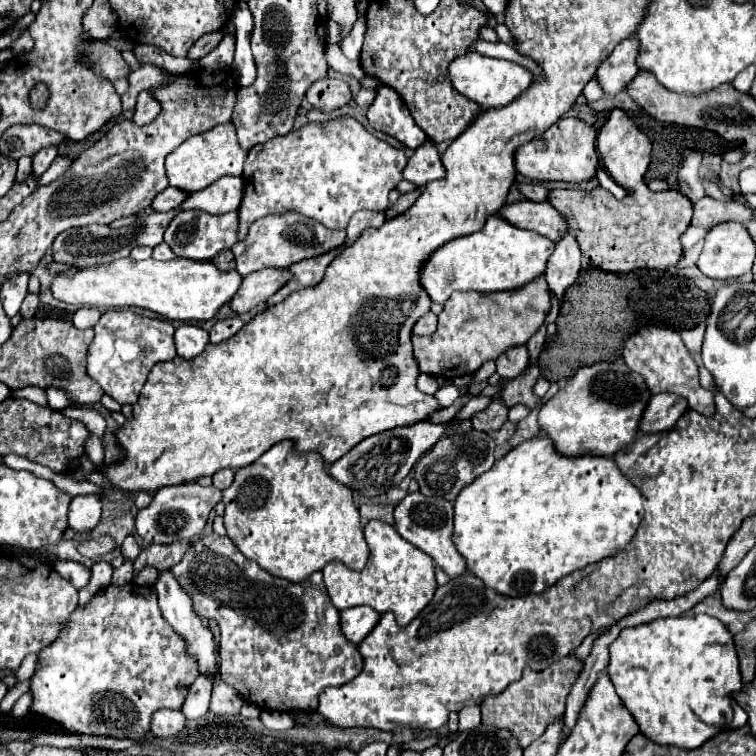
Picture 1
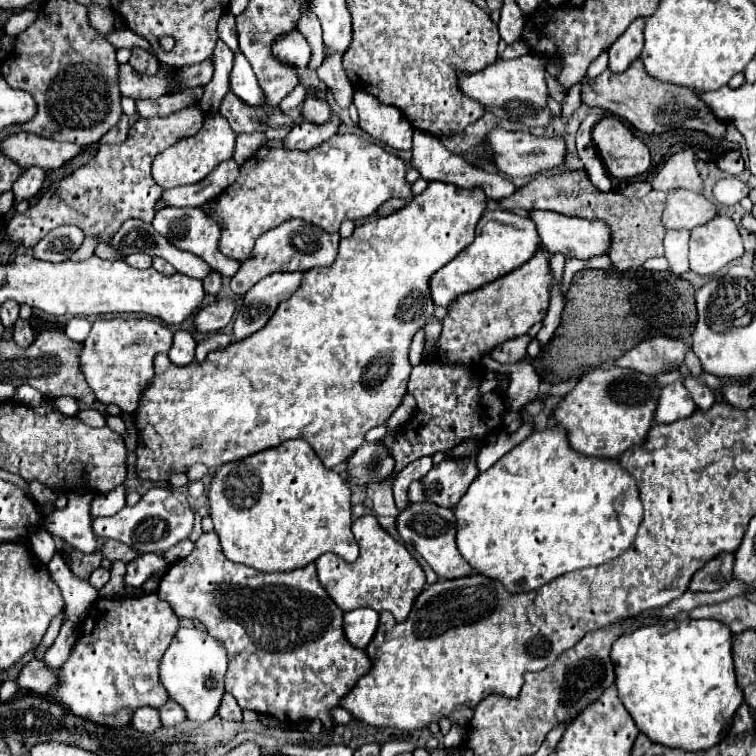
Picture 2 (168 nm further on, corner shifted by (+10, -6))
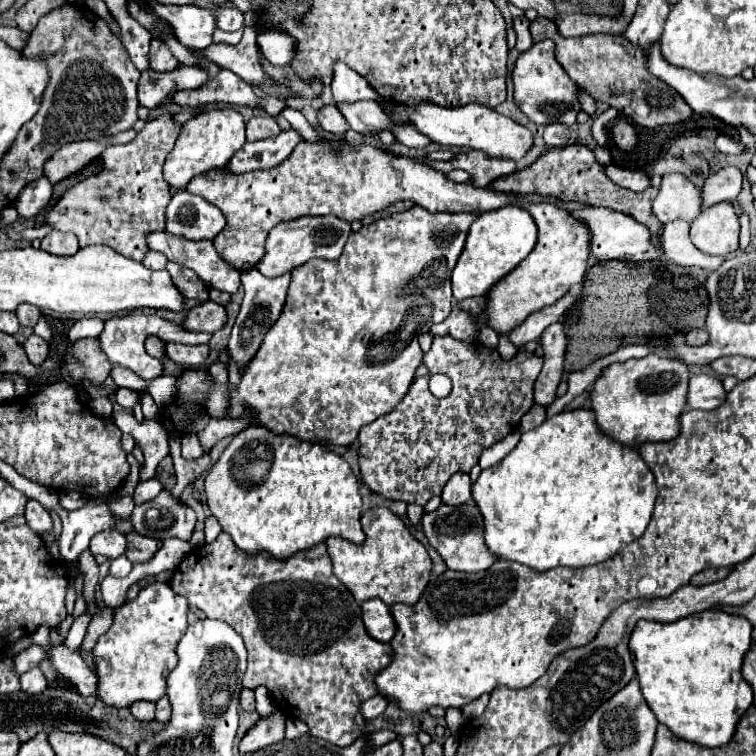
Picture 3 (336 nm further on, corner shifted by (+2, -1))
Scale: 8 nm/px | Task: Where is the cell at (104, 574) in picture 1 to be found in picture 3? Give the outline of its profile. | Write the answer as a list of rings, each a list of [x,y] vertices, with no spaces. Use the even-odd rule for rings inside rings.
[[[124,555],[118,557],[118,559],[114,559],[112,565],[110,565],[110,575],[114,575],[114,577],[126,577],[130,571],[132,571],[132,563]]]

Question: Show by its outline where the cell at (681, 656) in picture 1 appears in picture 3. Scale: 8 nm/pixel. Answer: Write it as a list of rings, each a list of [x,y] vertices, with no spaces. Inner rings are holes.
[[[708,609],[674,623],[638,621],[630,635],[642,695],[656,719],[674,735],[704,747],[730,743],[736,725],[752,705],[752,689],[742,677],[742,661],[752,645],[752,623]]]

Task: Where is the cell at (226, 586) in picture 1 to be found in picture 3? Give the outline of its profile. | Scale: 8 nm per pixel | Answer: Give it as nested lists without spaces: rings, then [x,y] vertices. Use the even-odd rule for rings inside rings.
[[[220,533],[212,545],[194,549],[178,565],[178,571],[174,571],[170,579],[170,587],[186,597],[190,607],[198,607],[210,619],[226,621],[238,635],[242,635],[248,649],[248,669],[242,687],[268,687],[274,705],[286,717],[302,719],[308,725],[310,735],[328,743],[348,747],[360,737],[366,727],[360,703],[378,693],[374,679],[392,661],[394,651],[390,643],[376,641],[366,633],[360,605],[332,573],[332,561],[324,543],[298,551],[288,559],[274,559],[266,551],[248,555],[234,545],[230,535]]]

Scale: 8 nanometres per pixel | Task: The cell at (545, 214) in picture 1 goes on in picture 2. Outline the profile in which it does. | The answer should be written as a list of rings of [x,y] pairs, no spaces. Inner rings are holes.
[[[530,210],[530,218],[536,224],[538,236],[542,240],[542,246],[554,254],[554,252],[562,252],[568,258],[592,258],[592,256],[602,256],[608,252],[610,246],[610,228],[606,224],[602,224],[600,220],[592,222],[592,220],[582,220],[582,218],[570,218],[570,216],[562,216],[550,210]]]

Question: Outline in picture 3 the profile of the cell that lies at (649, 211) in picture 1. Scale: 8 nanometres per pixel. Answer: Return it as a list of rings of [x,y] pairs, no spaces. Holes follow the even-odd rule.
[[[568,145],[564,149],[546,151],[530,167],[506,177],[498,177],[496,181],[492,181],[490,187],[502,193],[520,193],[520,195],[536,193],[542,197],[558,197],[562,201],[584,201],[594,207],[608,207],[620,213],[628,213],[640,223],[646,223],[650,231],[654,231],[654,243],[658,243],[662,235],[662,225],[658,223],[658,219],[654,219],[654,213],[652,213],[652,201],[654,201],[654,195],[658,193],[658,187],[648,187],[642,193],[634,193],[630,189],[624,189],[612,183],[606,177],[604,167],[596,161],[594,153],[584,145]]]

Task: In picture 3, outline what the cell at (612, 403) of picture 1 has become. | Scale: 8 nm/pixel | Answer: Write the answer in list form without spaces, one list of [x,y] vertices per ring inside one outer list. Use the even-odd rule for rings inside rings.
[[[658,355],[610,365],[592,385],[590,393],[600,429],[612,439],[632,447],[648,441],[672,441],[680,431],[680,415],[686,409],[688,379],[688,365]]]

